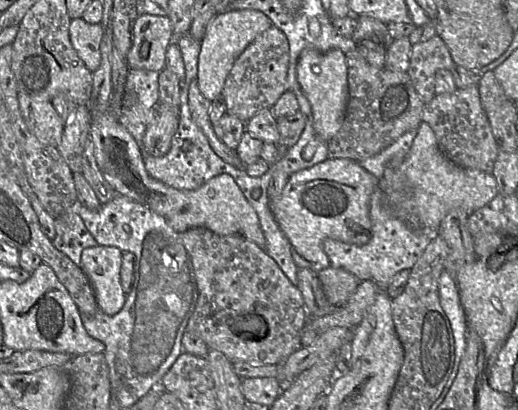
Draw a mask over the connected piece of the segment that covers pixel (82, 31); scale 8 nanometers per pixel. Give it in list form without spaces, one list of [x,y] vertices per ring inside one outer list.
[[[83,18],[72,19],[69,33],[78,56],[92,73],[95,72],[101,64],[100,44],[104,35],[102,24],[91,24]]]

